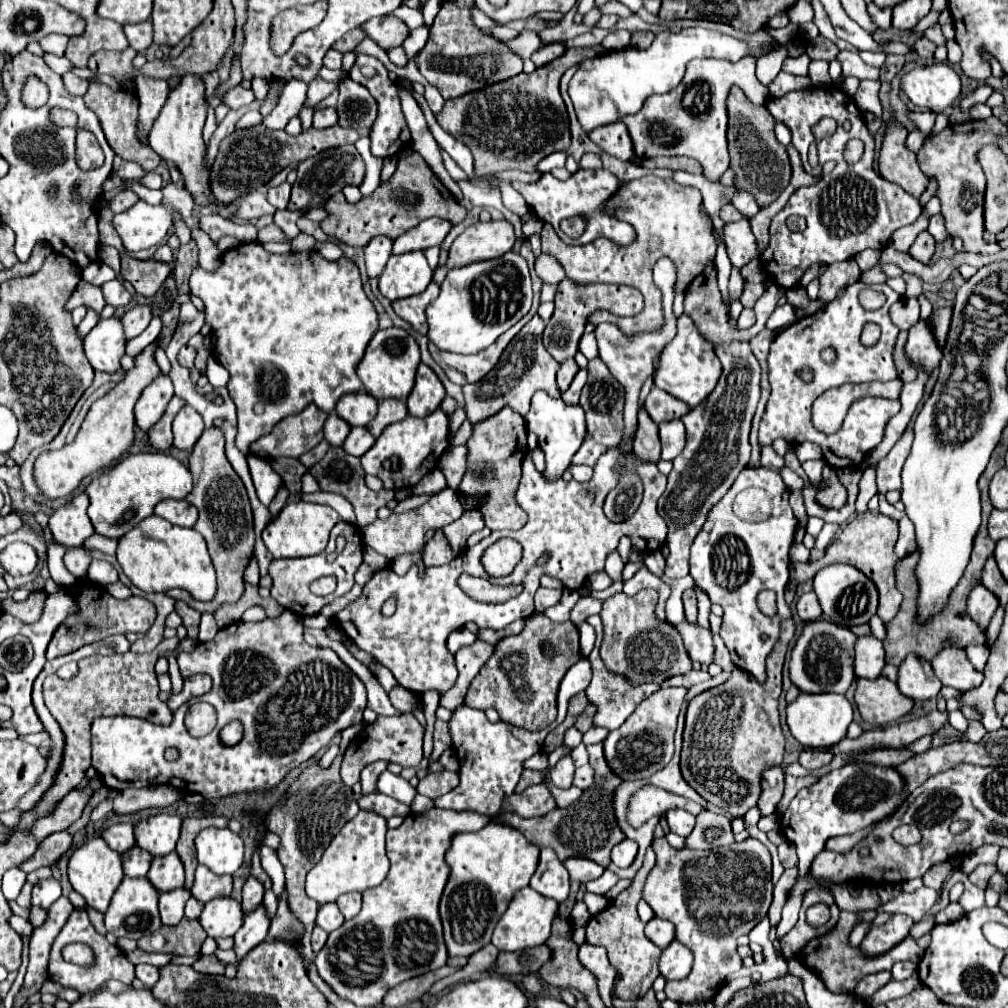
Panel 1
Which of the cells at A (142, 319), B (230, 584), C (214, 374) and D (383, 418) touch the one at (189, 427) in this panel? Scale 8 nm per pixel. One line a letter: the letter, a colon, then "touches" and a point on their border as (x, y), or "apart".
A: apart
B: touches (197, 439)
C: apart
D: apart

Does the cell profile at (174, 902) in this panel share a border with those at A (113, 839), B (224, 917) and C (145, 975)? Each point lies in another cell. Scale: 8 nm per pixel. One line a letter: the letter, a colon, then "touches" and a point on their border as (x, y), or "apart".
A: apart
B: apart
C: apart

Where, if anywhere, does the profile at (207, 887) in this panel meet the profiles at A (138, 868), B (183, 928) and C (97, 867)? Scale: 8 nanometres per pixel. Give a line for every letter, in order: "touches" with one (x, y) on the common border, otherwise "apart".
A: apart
B: apart
C: apart

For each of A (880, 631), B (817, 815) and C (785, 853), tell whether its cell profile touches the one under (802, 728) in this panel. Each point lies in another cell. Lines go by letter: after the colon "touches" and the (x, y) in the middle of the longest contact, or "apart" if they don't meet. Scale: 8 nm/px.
A: apart
B: apart
C: apart

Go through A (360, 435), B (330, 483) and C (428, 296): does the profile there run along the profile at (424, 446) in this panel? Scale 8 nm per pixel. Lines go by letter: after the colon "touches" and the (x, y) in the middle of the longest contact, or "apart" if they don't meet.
A: touches (368, 449)
B: touches (362, 466)
C: apart

